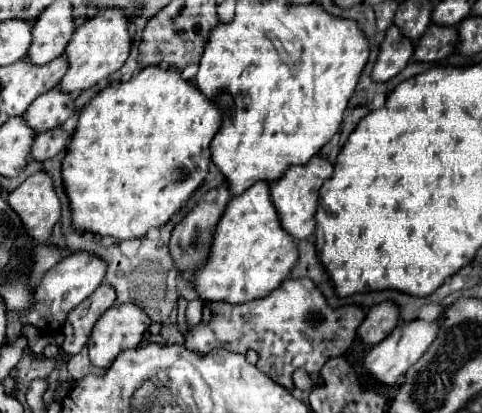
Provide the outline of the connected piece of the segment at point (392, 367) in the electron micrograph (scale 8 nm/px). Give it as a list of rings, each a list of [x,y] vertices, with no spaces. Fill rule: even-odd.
[[[440,319],[438,321],[410,321],[410,323],[404,323],[402,327],[394,329],[382,343],[374,345],[368,355],[364,357],[362,361],[362,369],[374,377],[374,381],[382,387],[394,387],[398,385],[398,379],[412,367],[412,363],[416,363],[424,353],[426,349],[430,347],[430,343],[434,341],[436,333],[438,333],[438,327],[440,327]]]

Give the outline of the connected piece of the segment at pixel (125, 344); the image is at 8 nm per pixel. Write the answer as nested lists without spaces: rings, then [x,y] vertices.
[[[134,303],[112,305],[94,325],[88,341],[90,361],[100,369],[108,369],[110,363],[124,349],[134,349],[142,341],[150,317]]]

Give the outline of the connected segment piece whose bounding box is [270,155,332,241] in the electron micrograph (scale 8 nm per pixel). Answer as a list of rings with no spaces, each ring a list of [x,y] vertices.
[[[316,155],[306,165],[294,165],[294,167],[290,167],[282,175],[282,179],[278,179],[276,185],[272,185],[270,195],[272,195],[272,203],[274,203],[276,211],[278,211],[278,219],[280,219],[282,227],[296,241],[302,241],[302,239],[306,239],[306,237],[310,237],[314,233],[314,213],[316,213],[316,205],[318,205],[318,191],[320,191],[322,183],[330,175],[332,175],[330,161]]]

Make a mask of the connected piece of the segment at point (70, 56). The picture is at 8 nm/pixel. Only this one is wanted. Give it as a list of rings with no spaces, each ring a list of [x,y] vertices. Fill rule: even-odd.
[[[104,9],[100,15],[88,19],[80,27],[76,27],[68,47],[66,47],[66,59],[68,59],[68,71],[62,77],[58,89],[68,95],[78,95],[84,89],[94,87],[98,81],[110,77],[114,71],[118,71],[124,61],[130,55],[130,37],[128,37],[128,19],[122,15],[120,9]]]

